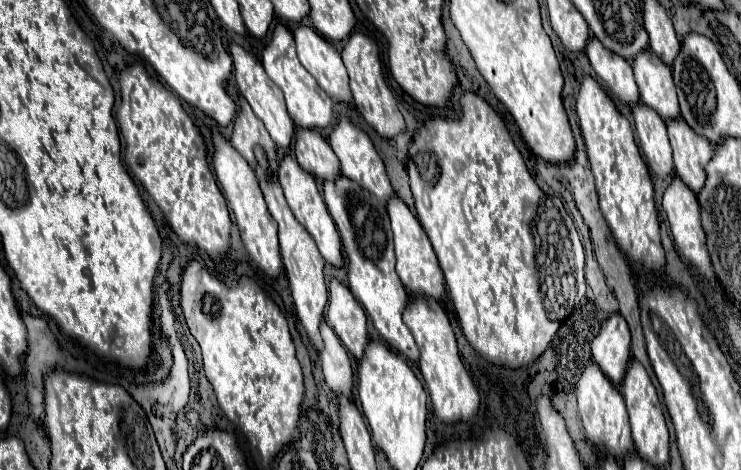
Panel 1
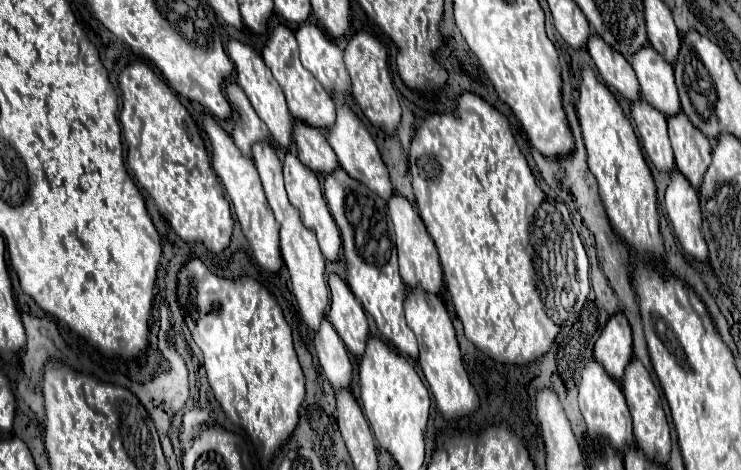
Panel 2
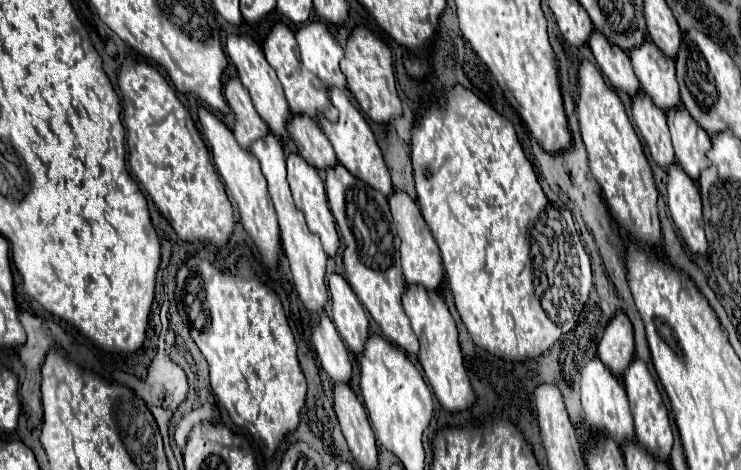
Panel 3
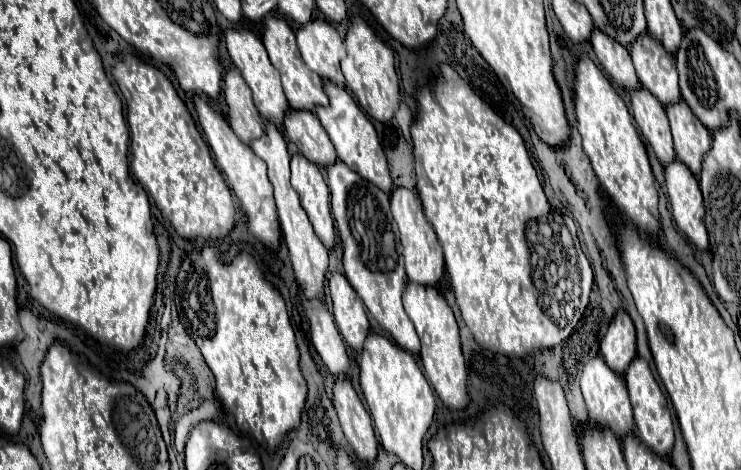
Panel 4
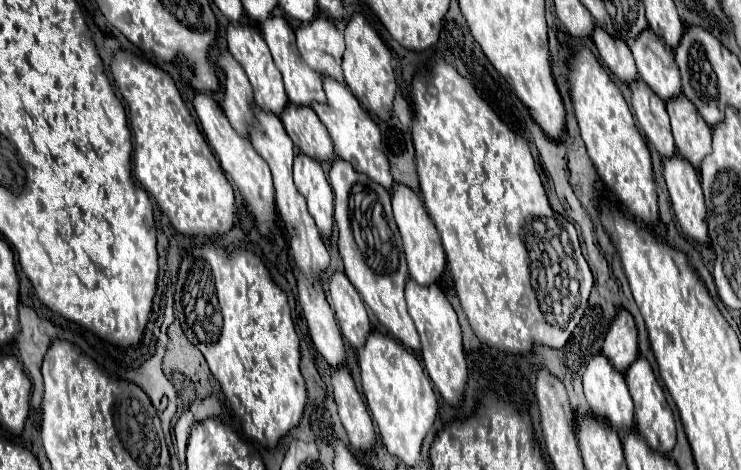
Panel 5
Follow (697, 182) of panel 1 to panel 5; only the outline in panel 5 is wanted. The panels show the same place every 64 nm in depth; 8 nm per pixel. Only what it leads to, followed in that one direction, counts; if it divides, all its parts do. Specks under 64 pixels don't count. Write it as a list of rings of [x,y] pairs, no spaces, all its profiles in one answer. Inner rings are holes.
[[[684,94],[668,100],[666,110],[670,114],[678,154],[698,170],[702,158],[712,152],[710,126],[704,122],[704,118],[696,112],[692,102]]]

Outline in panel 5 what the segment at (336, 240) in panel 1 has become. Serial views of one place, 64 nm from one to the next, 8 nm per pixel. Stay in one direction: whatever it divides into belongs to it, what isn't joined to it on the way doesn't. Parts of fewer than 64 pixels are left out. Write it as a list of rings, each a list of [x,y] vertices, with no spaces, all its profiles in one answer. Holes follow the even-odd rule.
[[[298,154],[294,158],[294,184],[306,198],[308,212],[312,214],[322,238],[330,238],[334,228],[334,192],[320,162],[306,154]]]

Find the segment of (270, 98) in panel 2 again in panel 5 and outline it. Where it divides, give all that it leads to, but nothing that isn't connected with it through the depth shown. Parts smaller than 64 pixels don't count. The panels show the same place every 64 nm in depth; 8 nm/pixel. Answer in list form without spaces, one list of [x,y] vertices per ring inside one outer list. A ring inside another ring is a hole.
[[[230,24],[226,28],[226,40],[228,40],[230,54],[244,68],[244,72],[246,72],[252,88],[254,88],[254,102],[264,112],[272,112],[272,114],[280,116],[280,112],[284,112],[284,108],[288,106],[288,96],[284,92],[284,84],[280,80],[280,72],[272,62],[272,56],[268,52],[268,46],[266,46],[264,38],[254,28],[250,28],[248,24]]]

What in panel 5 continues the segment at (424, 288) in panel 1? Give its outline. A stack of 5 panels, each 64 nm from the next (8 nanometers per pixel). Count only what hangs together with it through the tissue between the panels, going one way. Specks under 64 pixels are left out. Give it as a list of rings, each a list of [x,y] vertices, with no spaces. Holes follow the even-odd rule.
[[[394,184],[392,188],[392,208],[394,208],[394,220],[398,224],[398,230],[402,234],[402,246],[404,246],[404,256],[408,262],[408,272],[410,278],[416,280],[422,286],[428,286],[436,282],[444,268],[446,268],[446,254],[440,242],[440,234],[436,226],[432,224],[420,196],[416,196],[408,186],[404,184]]]

